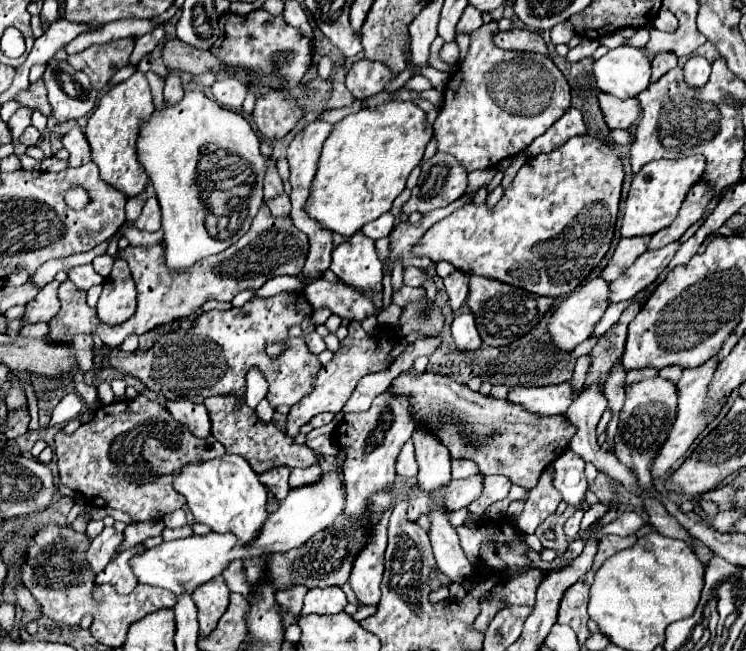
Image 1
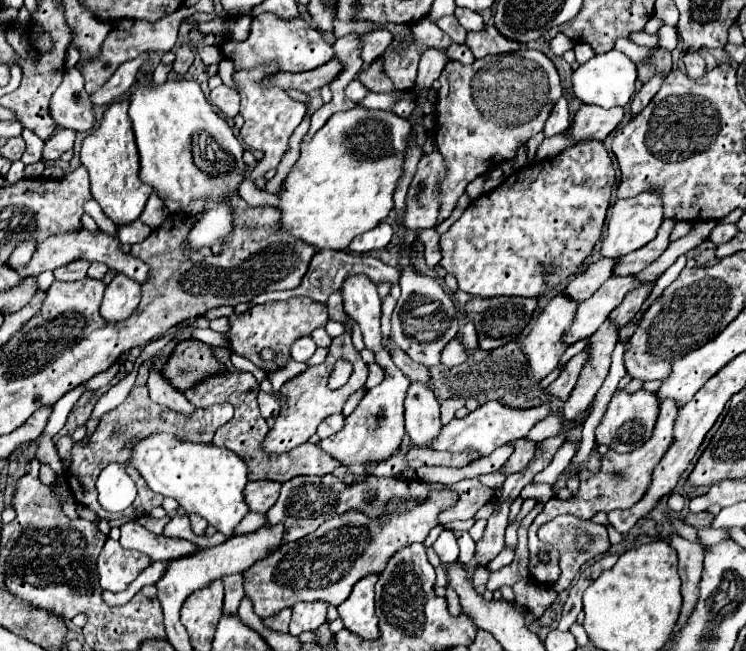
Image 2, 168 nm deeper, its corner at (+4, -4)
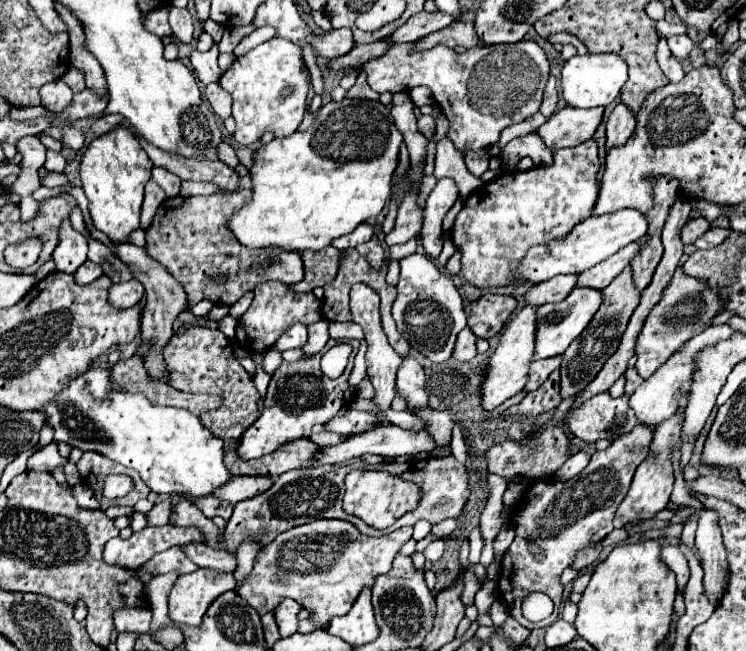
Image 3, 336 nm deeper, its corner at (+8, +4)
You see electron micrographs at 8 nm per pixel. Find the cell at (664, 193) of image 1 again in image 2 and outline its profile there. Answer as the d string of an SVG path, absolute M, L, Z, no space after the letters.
M643 192L629 200L617 200L611 210L609 228L601 238L601 244L597 246L597 258L619 258L637 248L643 248L647 242L655 238L661 222L663 222L663 206L661 196L657 192Z

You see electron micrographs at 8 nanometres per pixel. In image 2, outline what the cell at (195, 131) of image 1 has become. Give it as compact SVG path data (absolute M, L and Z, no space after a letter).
M169 78L165 84L155 86L151 80L141 80L129 92L129 118L133 122L139 156L141 156L141 180L151 184L157 194L165 200L175 200L179 204L189 204L191 200L205 200L207 206L201 214L197 214L197 222L189 232L189 246L209 246L217 255L220 252L223 238L233 230L233 210L229 208L227 200L231 192L237 192L239 184L243 182L243 144L233 134L229 124L213 110L207 102L201 86L195 80L185 78Z

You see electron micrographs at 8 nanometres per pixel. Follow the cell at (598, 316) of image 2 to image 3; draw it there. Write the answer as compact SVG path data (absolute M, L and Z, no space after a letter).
M575 288L565 300L557 302L557 304L541 306L537 312L537 324L539 326L537 326L537 348L535 348L533 360L563 354L569 348L569 344L585 330L589 320L599 310L601 300L603 300L601 294L603 294L603 290L599 290L599 288Z

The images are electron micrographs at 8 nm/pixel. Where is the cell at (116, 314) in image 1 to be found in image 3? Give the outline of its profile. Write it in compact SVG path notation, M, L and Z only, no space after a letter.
M139 280L111 284L109 288L109 304L113 308L131 308L143 298L143 284Z

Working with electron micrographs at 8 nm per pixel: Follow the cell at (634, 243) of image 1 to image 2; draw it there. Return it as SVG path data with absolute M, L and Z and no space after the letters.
M599 260L587 266L587 270L583 270L579 276L575 276L563 290L561 294L565 294L567 298L581 302L587 300L605 280L609 280L613 276L613 266L615 260Z

